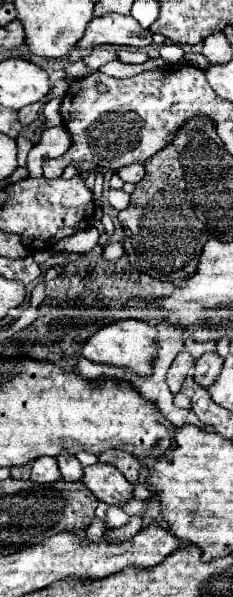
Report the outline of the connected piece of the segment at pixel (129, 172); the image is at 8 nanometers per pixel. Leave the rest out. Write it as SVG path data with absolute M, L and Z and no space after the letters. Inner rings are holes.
M134 163L134 165L128 165L128 167L122 167L118 171L120 179L122 181L130 181L130 183L138 183L142 177L144 177L144 165L140 163Z

